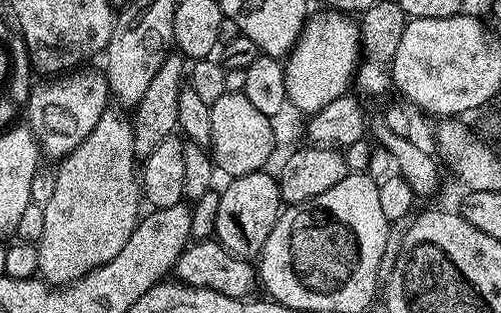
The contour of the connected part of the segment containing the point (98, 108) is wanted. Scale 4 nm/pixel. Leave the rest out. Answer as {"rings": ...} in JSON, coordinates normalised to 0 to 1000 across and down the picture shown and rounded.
{"rings":[[[162,211],[132,227],[86,275],[68,272],[60,291],[58,323],[50,332],[54,390],[92,502],[124,505],[142,489],[182,428],[216,348],[222,319],[218,262],[208,227],[182,214]]]}

